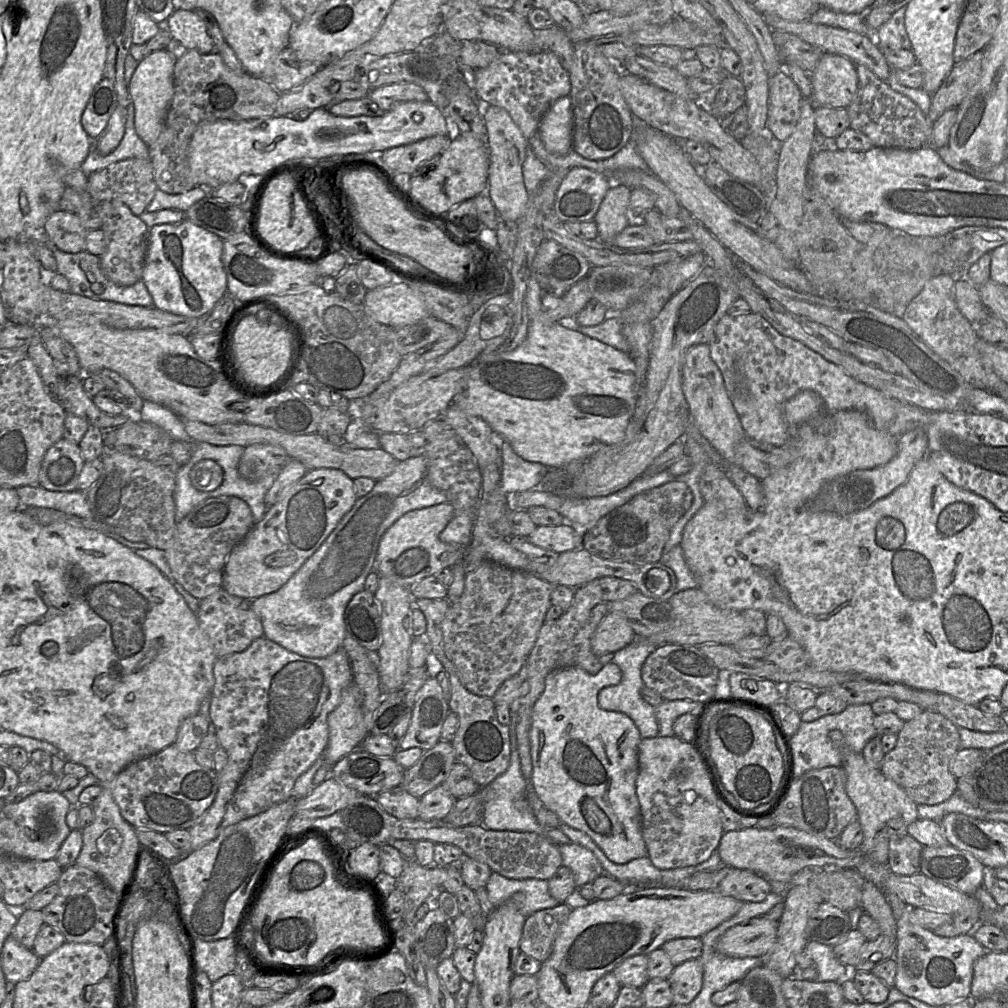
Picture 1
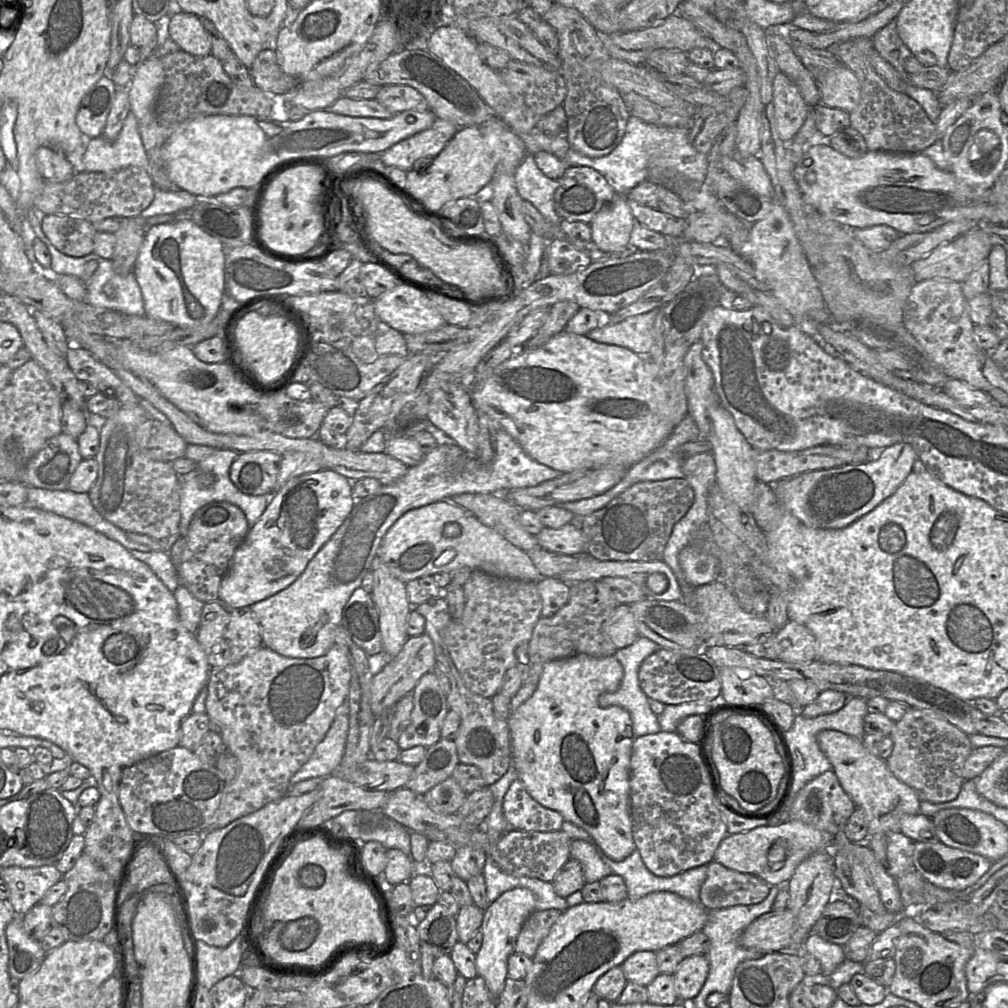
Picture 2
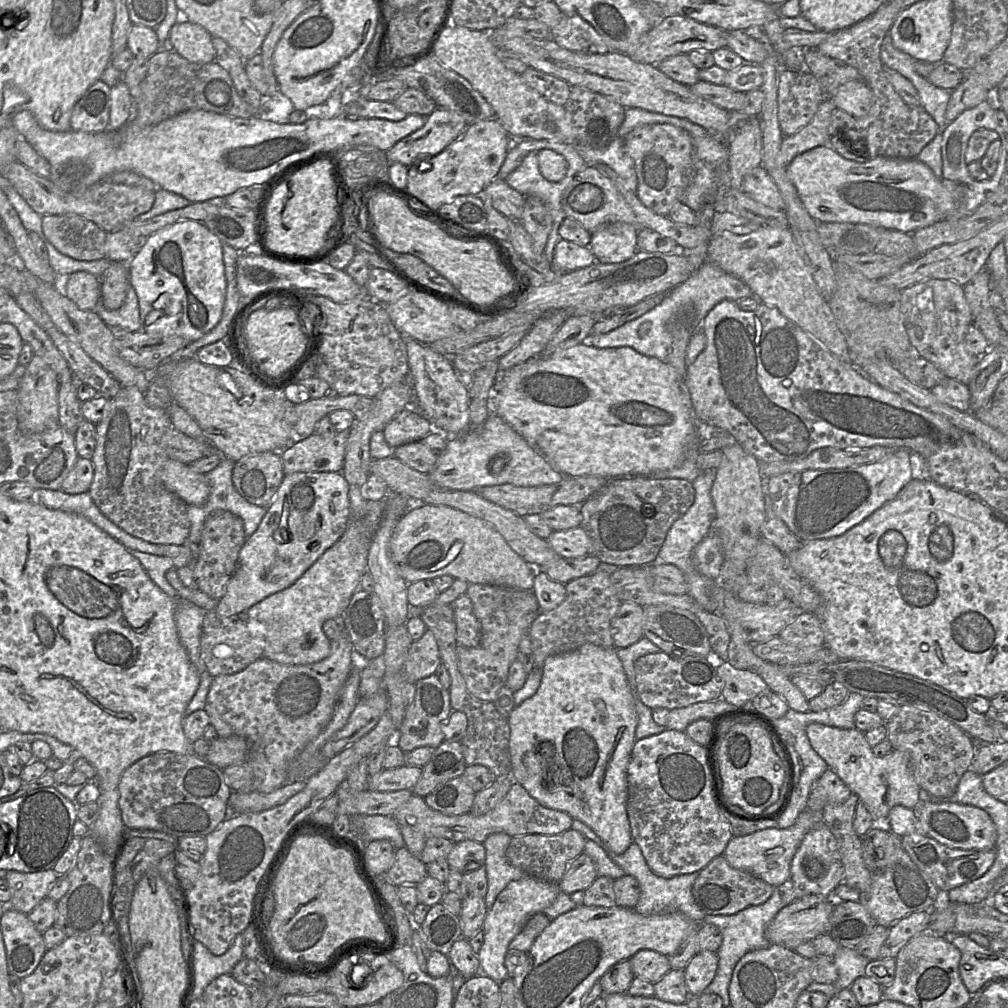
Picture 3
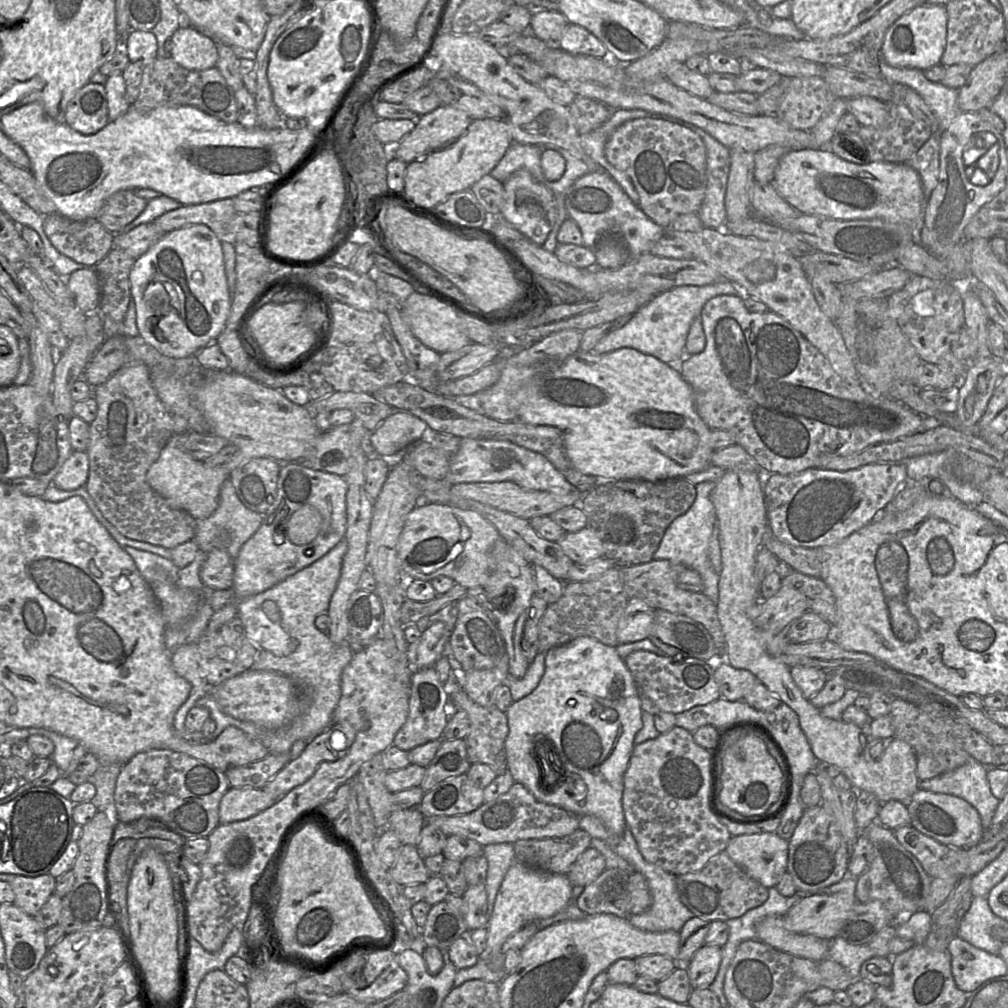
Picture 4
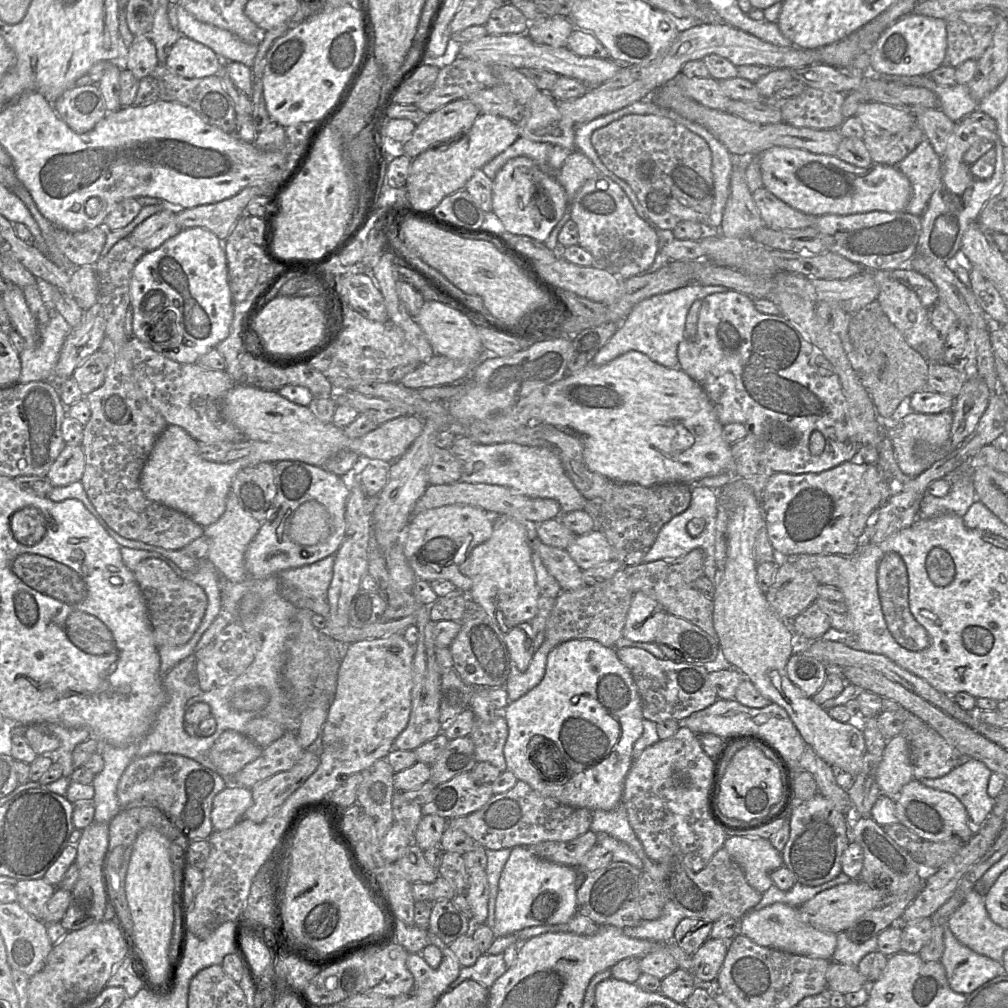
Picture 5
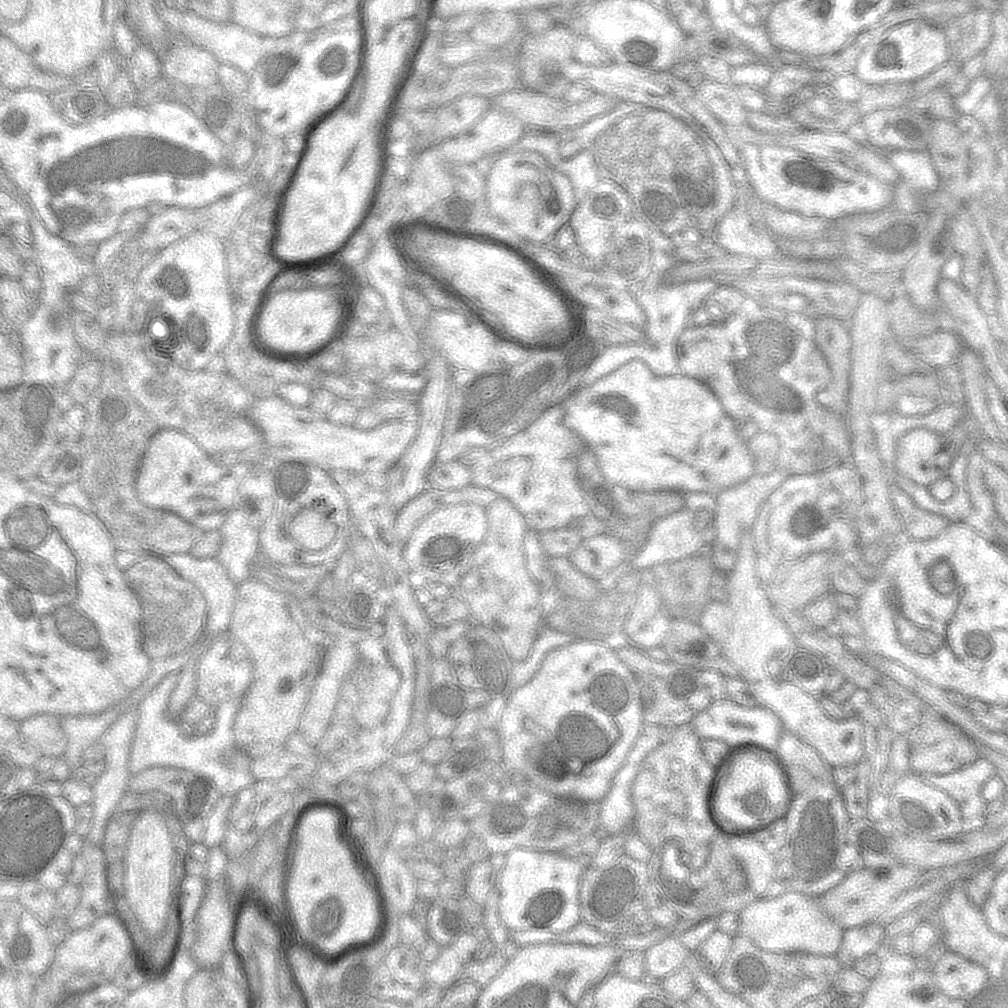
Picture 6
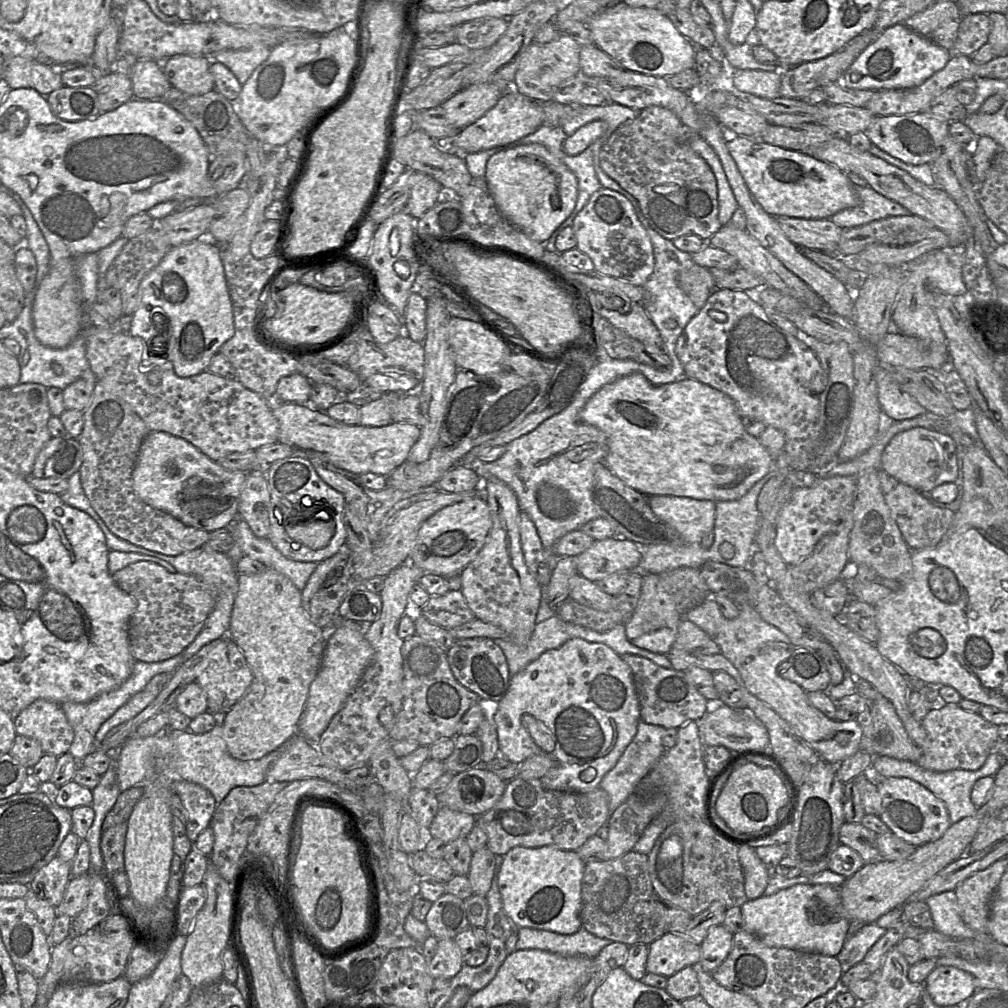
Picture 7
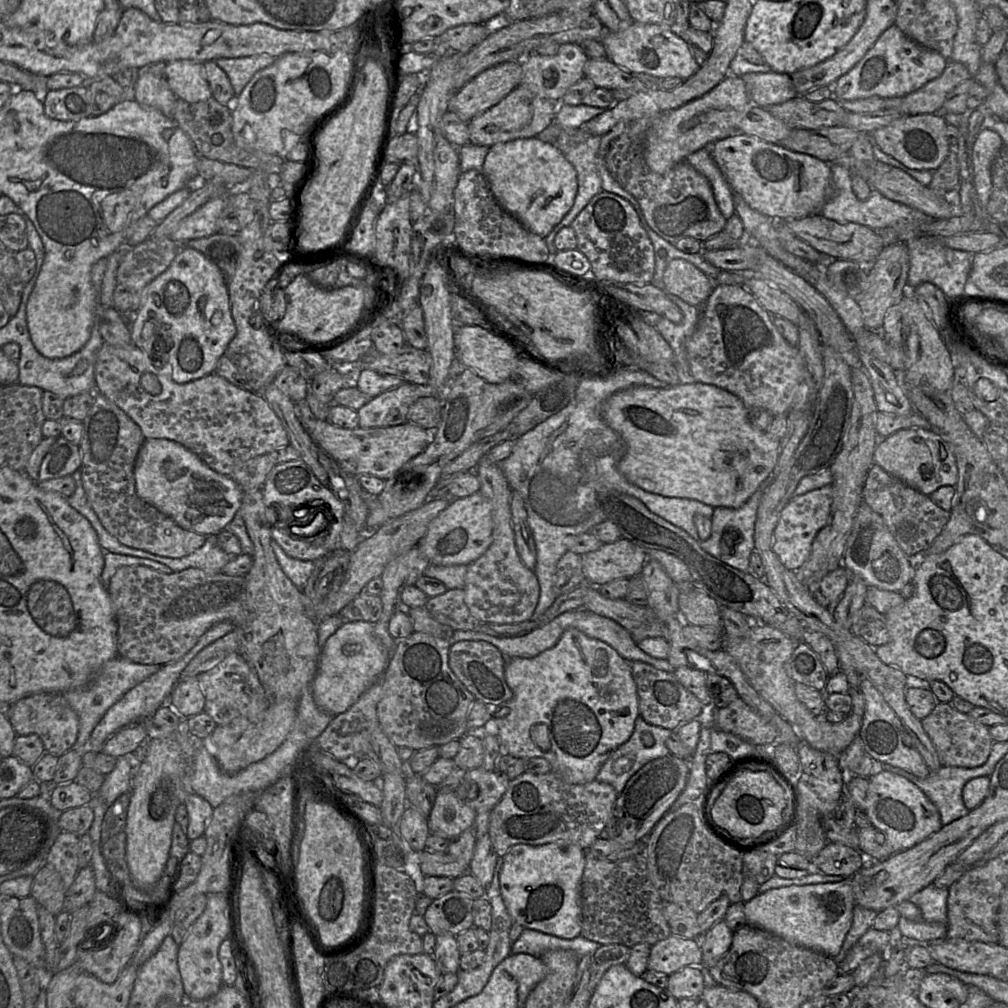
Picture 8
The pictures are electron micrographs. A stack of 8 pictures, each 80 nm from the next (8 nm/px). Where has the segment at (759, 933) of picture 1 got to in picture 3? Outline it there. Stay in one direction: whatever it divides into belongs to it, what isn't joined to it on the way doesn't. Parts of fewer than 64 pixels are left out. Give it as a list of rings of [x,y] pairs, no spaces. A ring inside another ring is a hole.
[[[806,895],[782,908],[766,928],[771,944],[795,949],[803,942],[828,934],[834,904],[829,898]]]

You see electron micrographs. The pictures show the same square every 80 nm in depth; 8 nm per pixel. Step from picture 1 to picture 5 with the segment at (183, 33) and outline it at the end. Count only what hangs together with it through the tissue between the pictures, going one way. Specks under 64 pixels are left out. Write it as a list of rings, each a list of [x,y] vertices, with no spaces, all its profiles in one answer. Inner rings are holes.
[[[181,35],[164,64],[178,76],[194,79],[217,75],[221,60],[209,47]]]

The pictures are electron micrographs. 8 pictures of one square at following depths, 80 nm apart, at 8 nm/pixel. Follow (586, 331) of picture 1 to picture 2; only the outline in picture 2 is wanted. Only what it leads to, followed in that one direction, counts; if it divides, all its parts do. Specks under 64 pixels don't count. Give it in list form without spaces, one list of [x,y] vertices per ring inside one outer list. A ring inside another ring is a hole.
[[[660,308],[591,330],[586,336],[599,343],[617,345],[648,356],[654,343],[654,324]]]

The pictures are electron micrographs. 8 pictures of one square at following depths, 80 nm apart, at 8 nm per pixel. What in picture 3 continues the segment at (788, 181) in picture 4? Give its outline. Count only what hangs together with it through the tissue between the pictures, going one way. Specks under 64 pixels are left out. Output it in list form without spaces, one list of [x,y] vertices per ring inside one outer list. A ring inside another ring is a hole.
[[[819,146],[796,156],[786,167],[786,171],[789,179],[795,186],[798,195],[806,210],[814,219],[820,222],[868,224],[880,228],[885,228],[888,230],[895,230],[902,233],[911,234],[919,229],[931,226],[937,222],[945,220],[948,214],[952,210],[951,194],[943,186],[941,178],[936,177],[932,172],[932,170],[926,164],[917,160],[916,158],[899,159],[899,158],[876,157],[870,159],[865,163],[859,163],[843,158],[830,146]]]

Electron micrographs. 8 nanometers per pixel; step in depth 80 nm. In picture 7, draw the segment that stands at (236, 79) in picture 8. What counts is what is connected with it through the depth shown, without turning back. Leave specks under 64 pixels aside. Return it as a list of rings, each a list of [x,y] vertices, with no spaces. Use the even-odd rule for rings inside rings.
[[[252,46],[243,50],[223,50],[207,57],[229,68],[244,85],[254,70],[269,57],[272,49],[268,46]]]

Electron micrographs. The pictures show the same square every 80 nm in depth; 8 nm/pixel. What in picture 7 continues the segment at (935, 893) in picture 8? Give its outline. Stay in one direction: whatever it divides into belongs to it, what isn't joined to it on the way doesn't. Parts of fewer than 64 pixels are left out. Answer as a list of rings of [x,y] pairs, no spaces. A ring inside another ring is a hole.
[[[948,890],[932,895],[925,900],[925,903],[929,906],[934,922],[934,928],[937,931],[953,938],[974,938],[977,933],[984,933],[969,928],[963,922],[959,913],[957,897],[954,890]]]

